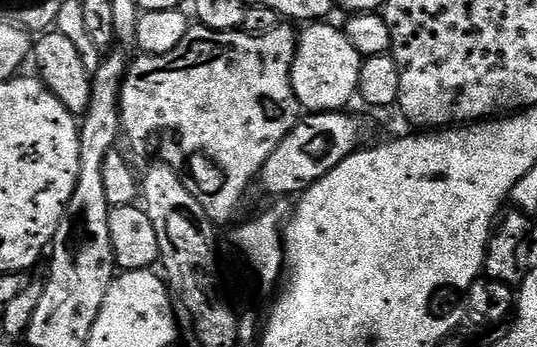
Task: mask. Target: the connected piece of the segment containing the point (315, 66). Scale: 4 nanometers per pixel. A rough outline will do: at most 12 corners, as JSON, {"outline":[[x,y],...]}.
{"outline":[[342,28],[300,32],[293,91],[308,114],[342,110],[364,58]]}

